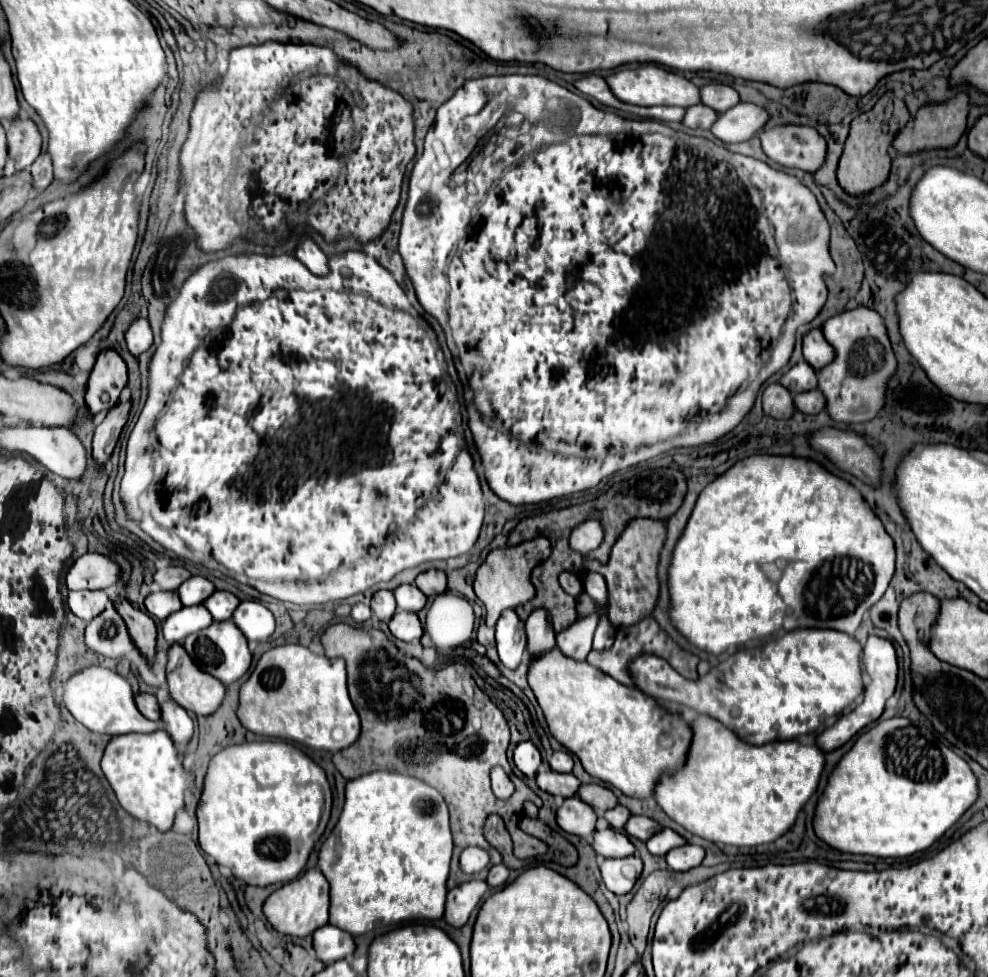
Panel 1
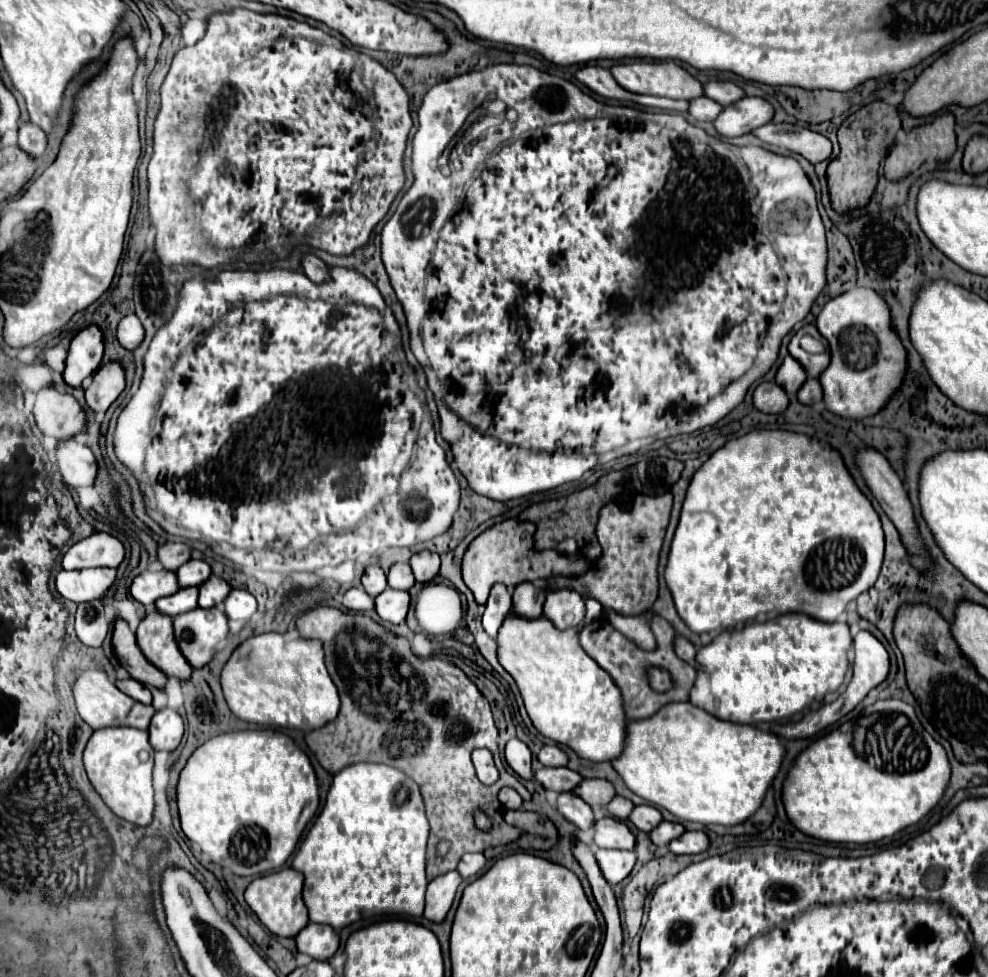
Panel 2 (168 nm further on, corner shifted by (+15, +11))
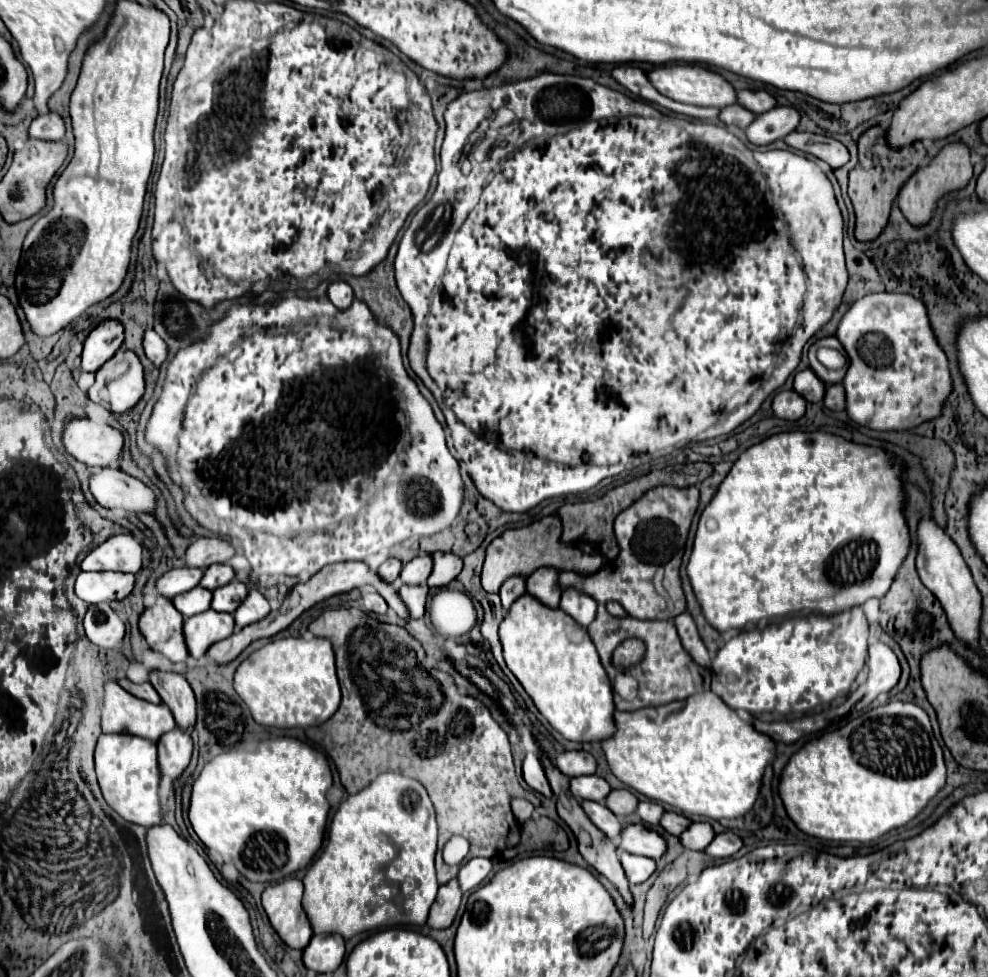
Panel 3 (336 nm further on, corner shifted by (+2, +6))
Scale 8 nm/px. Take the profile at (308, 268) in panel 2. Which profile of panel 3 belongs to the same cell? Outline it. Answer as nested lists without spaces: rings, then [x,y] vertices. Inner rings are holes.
[[[338,281],[338,283],[332,283],[330,289],[328,289],[328,299],[334,303],[334,307],[338,309],[348,309],[350,303],[354,301],[354,293],[352,293],[352,287],[344,281]]]

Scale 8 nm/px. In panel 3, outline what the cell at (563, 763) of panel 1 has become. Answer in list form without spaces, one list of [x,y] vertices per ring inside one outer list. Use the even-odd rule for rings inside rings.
[[[566,751],[556,757],[556,767],[568,777],[596,773],[596,759],[588,751]]]

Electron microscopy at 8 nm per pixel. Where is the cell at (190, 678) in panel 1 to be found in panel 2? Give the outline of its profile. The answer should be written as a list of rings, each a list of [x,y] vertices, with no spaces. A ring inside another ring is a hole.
[[[149,614],[137,628],[137,644],[143,650],[145,658],[157,666],[167,678],[179,678],[181,682],[189,680],[193,668],[181,654],[175,636],[171,618],[165,614]]]

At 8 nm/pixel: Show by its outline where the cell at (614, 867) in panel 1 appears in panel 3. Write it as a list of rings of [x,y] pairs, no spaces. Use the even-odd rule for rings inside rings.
[[[622,853],[620,861],[622,861],[622,867],[624,867],[630,883],[644,883],[656,871],[656,861],[648,859],[648,857]]]

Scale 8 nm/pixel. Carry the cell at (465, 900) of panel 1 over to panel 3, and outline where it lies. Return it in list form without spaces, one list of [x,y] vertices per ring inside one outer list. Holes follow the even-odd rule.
[[[456,879],[442,885],[438,895],[436,895],[436,901],[430,909],[430,915],[428,915],[428,921],[426,921],[428,927],[432,927],[432,929],[450,927],[454,917],[456,917],[456,911],[460,907],[460,899],[462,899],[462,891],[460,891]]]

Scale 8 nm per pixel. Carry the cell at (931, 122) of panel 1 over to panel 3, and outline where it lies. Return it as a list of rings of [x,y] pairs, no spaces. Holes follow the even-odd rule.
[[[952,143],[946,145],[936,159],[932,159],[932,163],[928,167],[920,167],[910,181],[902,187],[900,195],[898,195],[898,205],[900,211],[904,213],[904,217],[910,221],[910,225],[914,227],[924,227],[930,223],[932,213],[936,209],[936,203],[942,195],[952,193],[952,191],[960,191],[968,185],[968,181],[972,179],[972,161],[970,161],[970,151],[966,145],[962,143]]]

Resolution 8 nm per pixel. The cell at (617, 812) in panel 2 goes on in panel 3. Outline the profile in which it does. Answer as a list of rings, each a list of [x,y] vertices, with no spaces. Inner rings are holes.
[[[646,801],[646,803],[640,803],[638,805],[638,817],[642,819],[642,821],[646,821],[646,823],[650,823],[650,825],[658,825],[660,823],[660,819],[662,819],[662,815],[664,815],[664,807],[662,805],[658,805],[658,803],[650,803],[650,801]]]

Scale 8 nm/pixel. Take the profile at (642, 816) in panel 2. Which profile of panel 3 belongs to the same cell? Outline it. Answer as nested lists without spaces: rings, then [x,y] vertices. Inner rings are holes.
[[[666,813],[662,817],[662,827],[672,833],[672,835],[682,835],[682,831],[688,829],[688,825],[692,825],[692,819],[684,817],[684,815],[678,815],[678,813]]]

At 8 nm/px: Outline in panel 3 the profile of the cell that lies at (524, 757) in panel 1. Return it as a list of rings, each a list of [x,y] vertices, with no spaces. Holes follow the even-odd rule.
[[[530,751],[524,759],[524,765],[522,765],[522,773],[524,773],[524,781],[538,793],[542,793],[544,797],[552,797],[552,789],[548,785],[548,779],[544,775],[544,769],[542,769],[542,763],[540,763],[540,757],[538,753]]]

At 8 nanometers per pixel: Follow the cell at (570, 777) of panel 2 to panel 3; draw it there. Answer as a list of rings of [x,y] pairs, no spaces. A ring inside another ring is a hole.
[[[586,775],[586,777],[574,777],[570,779],[570,793],[580,799],[590,799],[590,801],[600,801],[608,797],[612,787],[598,775]]]

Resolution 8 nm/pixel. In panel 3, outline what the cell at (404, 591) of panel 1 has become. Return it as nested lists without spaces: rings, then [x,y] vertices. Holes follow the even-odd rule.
[[[422,555],[404,565],[404,569],[400,573],[400,581],[408,583],[408,585],[426,583],[430,571],[432,571],[432,555]]]

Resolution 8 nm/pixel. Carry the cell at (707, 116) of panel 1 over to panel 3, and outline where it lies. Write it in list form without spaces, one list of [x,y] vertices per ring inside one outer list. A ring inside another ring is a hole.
[[[732,105],[732,107],[724,107],[720,111],[720,121],[724,125],[738,125],[740,129],[746,129],[752,121],[754,121],[754,113],[746,111],[742,105]]]

